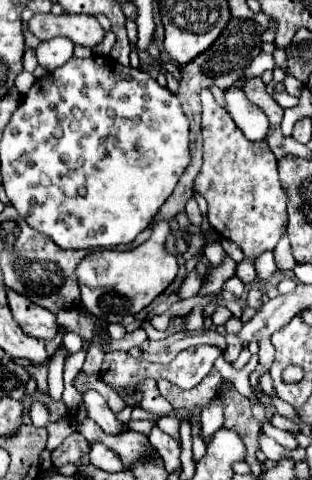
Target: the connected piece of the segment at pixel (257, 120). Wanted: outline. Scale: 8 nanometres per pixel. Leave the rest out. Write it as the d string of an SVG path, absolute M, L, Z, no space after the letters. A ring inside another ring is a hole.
M233 85L225 89L225 109L247 139L267 141L269 133L267 115L257 105L253 105L239 87Z

